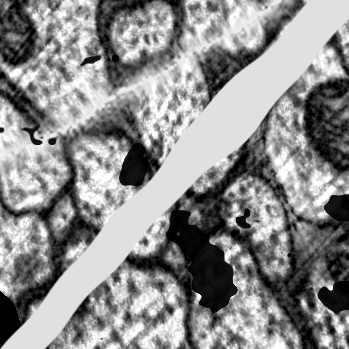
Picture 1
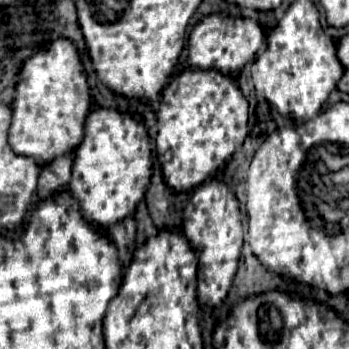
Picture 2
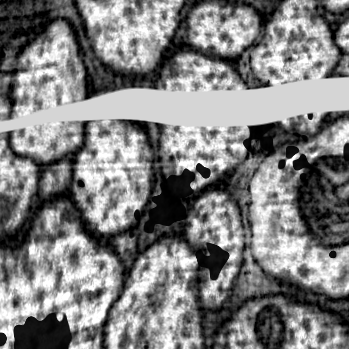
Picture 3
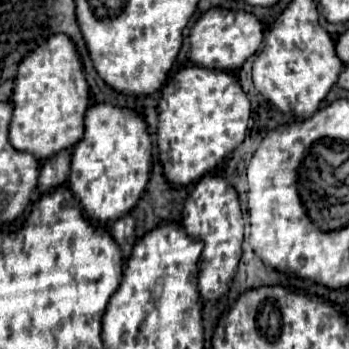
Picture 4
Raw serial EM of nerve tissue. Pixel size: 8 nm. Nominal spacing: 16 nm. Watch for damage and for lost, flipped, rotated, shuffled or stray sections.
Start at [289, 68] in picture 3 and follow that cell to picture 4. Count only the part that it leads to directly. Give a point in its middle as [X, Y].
[298, 68]

